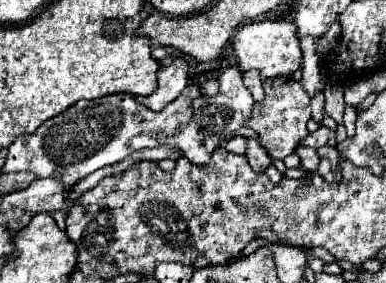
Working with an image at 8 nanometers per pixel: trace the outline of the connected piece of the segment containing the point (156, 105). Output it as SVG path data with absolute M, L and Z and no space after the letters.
M174 57L168 67L158 71L158 89L148 97L138 97L142 105L152 111L162 111L170 101L174 101L188 85L188 63L182 57Z

